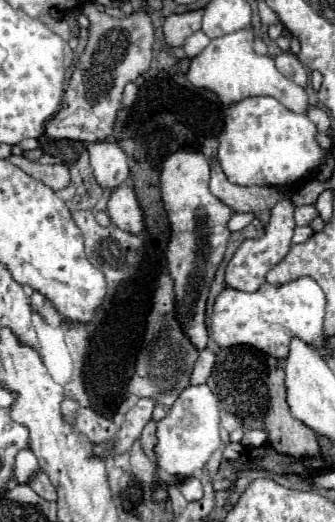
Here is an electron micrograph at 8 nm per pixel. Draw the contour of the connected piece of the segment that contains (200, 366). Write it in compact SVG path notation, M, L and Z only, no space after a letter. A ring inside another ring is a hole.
M204 349L194 365L194 371L192 371L192 377L190 377L190 383L192 385L200 385L200 383L206 383L212 367L214 367L214 361L216 361L216 355L210 351L210 349Z

